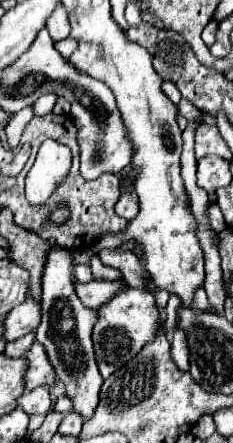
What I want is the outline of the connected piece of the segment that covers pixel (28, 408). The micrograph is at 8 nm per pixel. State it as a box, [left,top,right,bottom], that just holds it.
[17,388,51,414]

